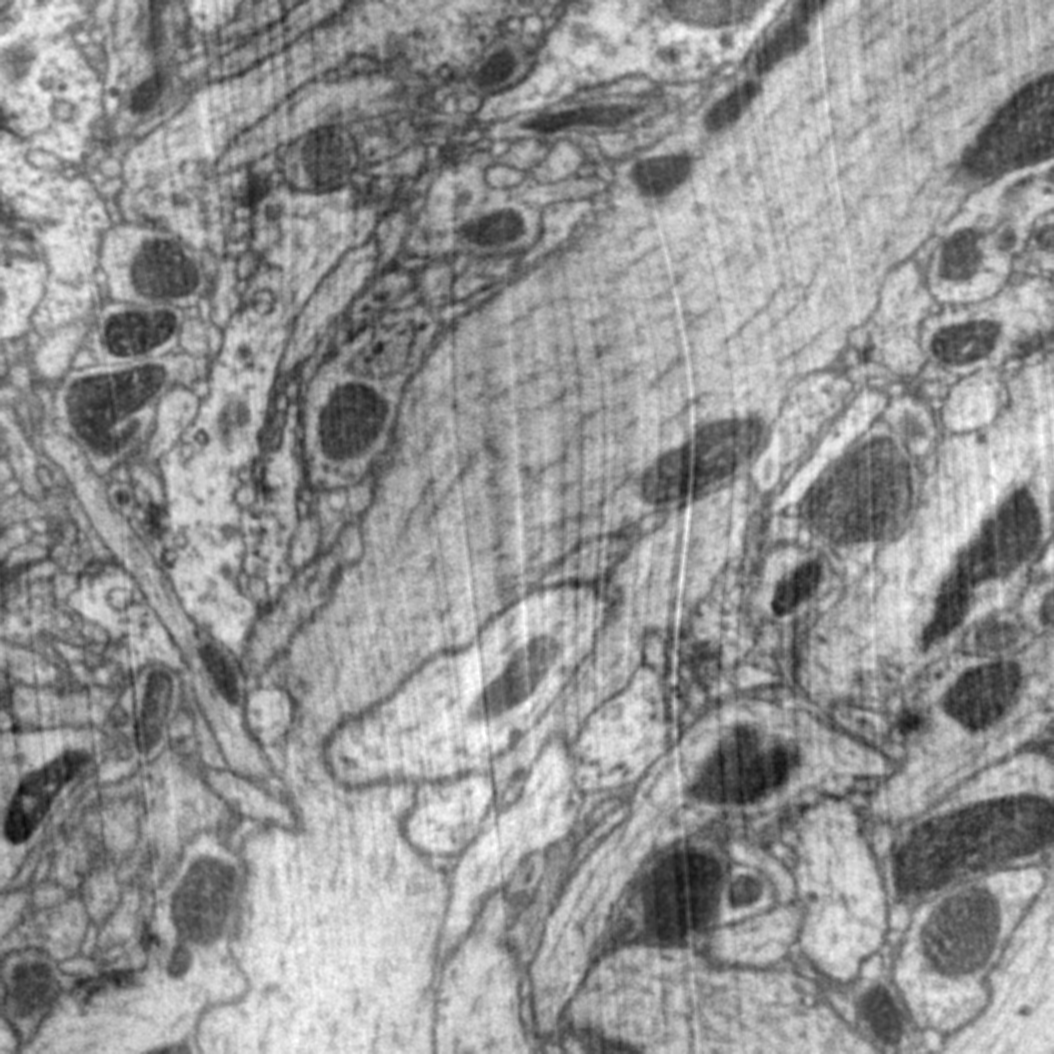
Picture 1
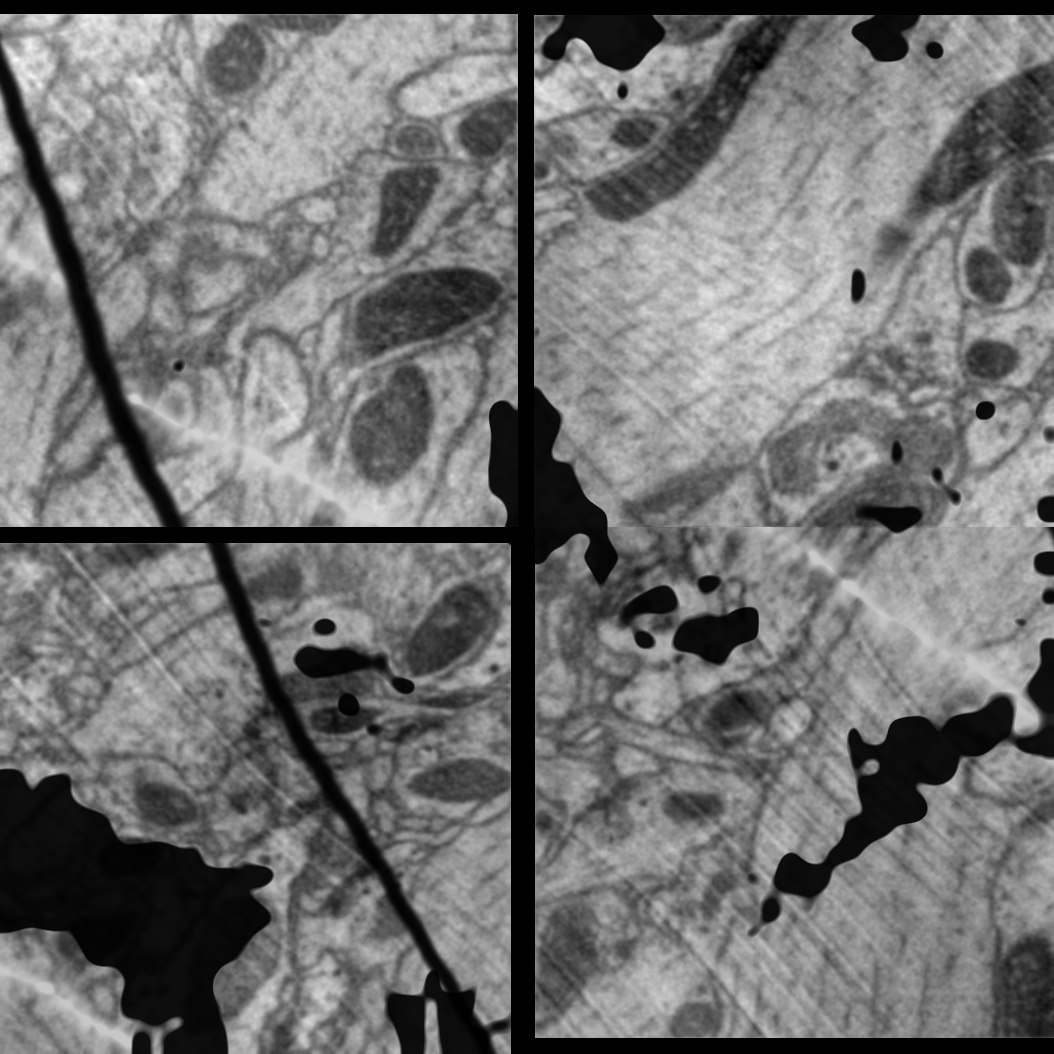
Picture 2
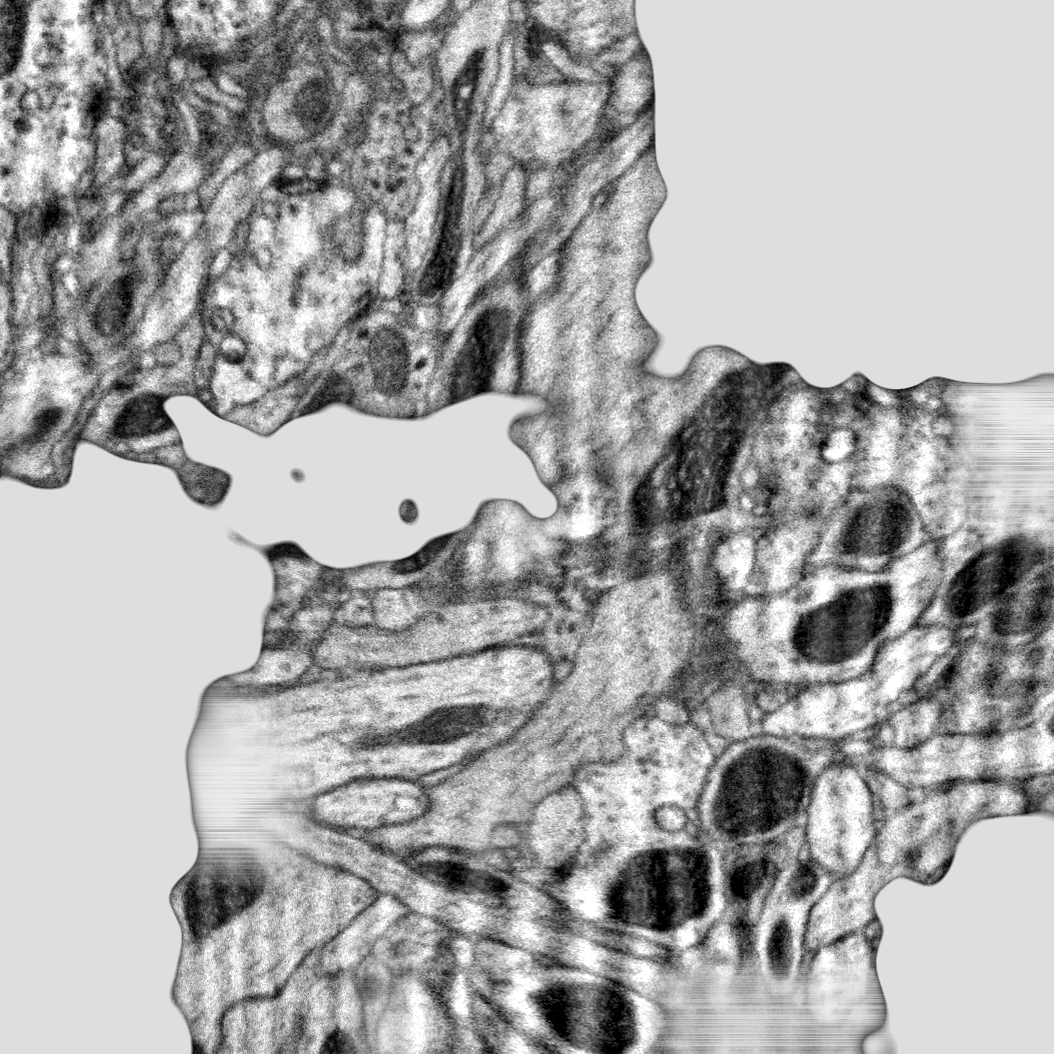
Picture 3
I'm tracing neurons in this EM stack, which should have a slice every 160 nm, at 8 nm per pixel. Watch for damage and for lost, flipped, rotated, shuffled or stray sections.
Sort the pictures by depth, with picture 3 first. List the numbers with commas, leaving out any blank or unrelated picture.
3, 1, 2

